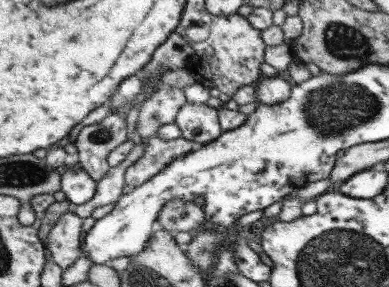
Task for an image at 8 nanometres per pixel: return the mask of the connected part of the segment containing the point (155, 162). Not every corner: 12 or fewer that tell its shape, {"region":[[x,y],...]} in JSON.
{"region":[[186,138],[147,140],[143,156],[125,171],[131,188],[173,159],[198,148]]}

